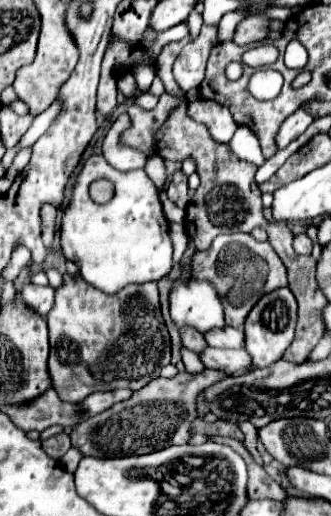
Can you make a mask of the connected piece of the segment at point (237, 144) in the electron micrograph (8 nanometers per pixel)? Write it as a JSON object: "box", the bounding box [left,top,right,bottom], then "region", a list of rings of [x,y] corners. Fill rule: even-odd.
{"box":[230,127,266,167],"region":[[[238,127],[238,131],[234,133],[234,137],[230,139],[230,151],[240,157],[240,159],[254,159],[252,163],[257,167],[260,167],[266,159],[264,155],[260,153],[260,145],[258,145],[258,139],[254,137],[254,133],[248,131],[248,127]]]}

